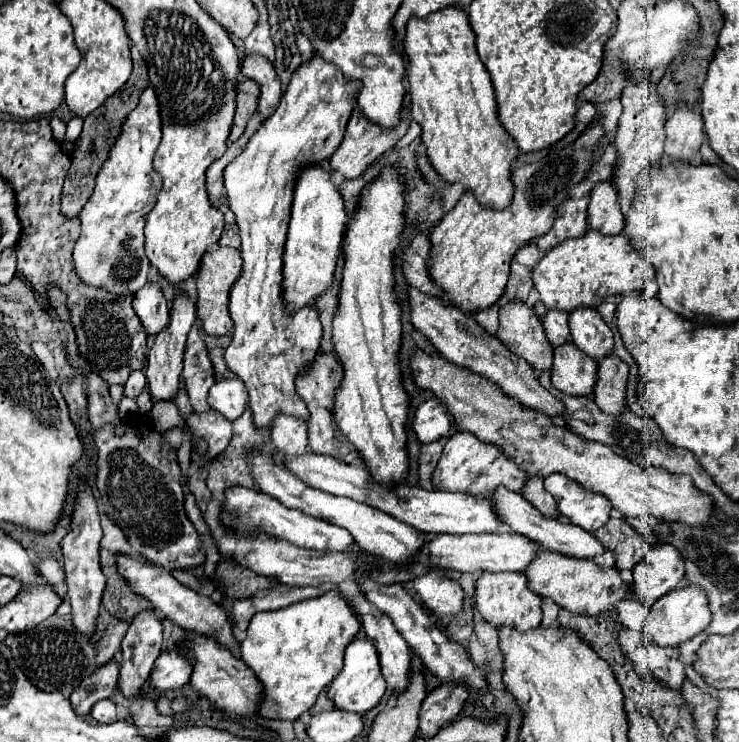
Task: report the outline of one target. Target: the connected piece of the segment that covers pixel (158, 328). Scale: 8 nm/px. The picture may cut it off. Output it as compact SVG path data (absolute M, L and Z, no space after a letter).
M148 282L146 286L142 286L142 290L138 290L138 294L134 296L132 304L148 336L156 336L168 326L170 310L158 282Z

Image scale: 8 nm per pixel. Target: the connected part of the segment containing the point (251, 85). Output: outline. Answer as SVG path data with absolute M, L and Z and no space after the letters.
M254 80L238 82L236 114L234 114L234 124L232 124L232 130L230 130L230 136L228 136L230 142L238 140L242 136L250 116L256 112L256 106L258 106L258 84Z

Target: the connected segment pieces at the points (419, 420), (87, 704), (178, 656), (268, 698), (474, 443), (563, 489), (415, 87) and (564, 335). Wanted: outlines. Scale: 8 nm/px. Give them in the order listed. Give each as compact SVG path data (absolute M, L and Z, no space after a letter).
M430 398L416 408L412 418L412 428L416 432L416 438L422 444L426 444L440 440L442 436L448 436L448 432L452 430L452 418L442 402Z
M110 660L108 664L100 666L92 676L86 676L80 686L72 692L70 702L76 714L86 716L90 714L90 708L94 702L110 698L118 684L118 664Z
M168 650L162 652L154 664L154 670L150 674L150 688L158 690L158 692L166 692L166 690L176 690L182 688L184 684L188 684L190 680L190 662L188 658L178 650Z
M328 592L282 610L258 612L250 620L246 640L240 644L242 660L254 670L264 688L258 714L266 720L294 722L310 710L322 688L342 670L344 648L358 630L356 614L338 592Z
M454 432L444 446L442 458L432 474L434 488L442 488L448 492L462 492L472 496L490 496L498 484L504 484L512 492L522 492L524 484L528 482L528 474L520 470L510 458L506 458L496 446L484 444L474 434L468 432Z
M550 474L544 478L544 488L554 496L560 514L586 532L598 530L610 518L610 500L582 490L578 482L572 482L564 474Z
M444 8L444 10L438 10L426 18L412 18L408 22L408 28L406 28L406 36L404 36L404 50L406 50L406 56L408 56L408 62L410 62L410 68L408 68L408 80L410 80L410 98L412 98L412 118L422 126L422 144L426 146L426 156L430 160L430 164L434 164L434 170L442 176L444 182L448 184L454 184L454 182L460 182L464 186L464 190L472 192L476 196L476 200L482 204L482 206L488 206L488 208L496 208L496 210L504 210L512 204L512 194L514 194L514 184L510 180L512 176L512 162L518 158L518 146L516 142L512 140L512 136L502 128L500 120L498 120L498 114L496 114L496 100L494 100L494 90L492 90L492 82L490 82L490 76L484 68L484 64L480 62L478 58L478 52L476 52L476 36L468 24L468 16L462 8Z
M550 310L546 314L546 318L542 318L544 330L548 340L554 346L562 346L570 340L570 328L568 328L568 314L560 312L560 310Z

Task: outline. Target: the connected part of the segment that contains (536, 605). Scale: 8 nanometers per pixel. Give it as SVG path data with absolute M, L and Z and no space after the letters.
M484 572L476 582L476 608L482 614L482 618L494 628L514 626L516 630L526 632L542 624L540 596L528 590L526 576L520 572L498 572L498 574Z

